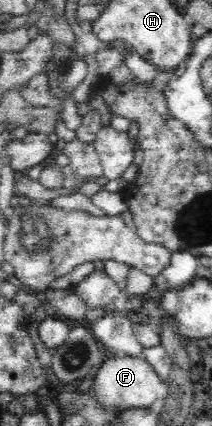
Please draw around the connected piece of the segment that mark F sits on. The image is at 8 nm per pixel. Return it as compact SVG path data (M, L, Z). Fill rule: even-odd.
M110 355L105 357L102 364L96 368L97 378L91 391L97 401L107 409L126 409L127 407L150 407L155 400L167 397L170 386L161 379L159 373L145 357L133 355Z

